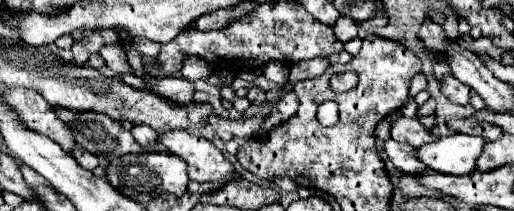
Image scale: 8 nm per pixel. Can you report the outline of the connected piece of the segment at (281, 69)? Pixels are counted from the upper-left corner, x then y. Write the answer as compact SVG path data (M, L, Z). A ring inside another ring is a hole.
M268 62L262 68L262 74L266 80L272 80L276 84L286 84L288 82L288 66L282 62Z

